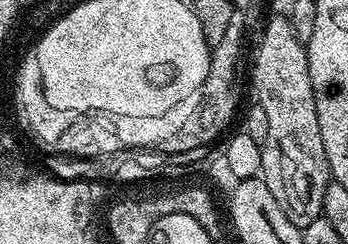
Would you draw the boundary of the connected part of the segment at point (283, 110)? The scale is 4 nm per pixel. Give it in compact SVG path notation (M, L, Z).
M288 18L273 19L265 27L257 48L253 51L253 91L257 94L256 106L262 107L267 113L267 137L261 144L261 174L260 178L265 180L267 189L271 189L271 197L279 201L283 213L299 228L305 228L323 215L323 193L327 193L327 185L331 182L329 174L329 162L327 161L327 149L323 149L323 133L319 133L319 113L315 109L315 92L311 85L311 73L309 72L309 53L306 44L300 43L295 37L295 29L289 24Z

